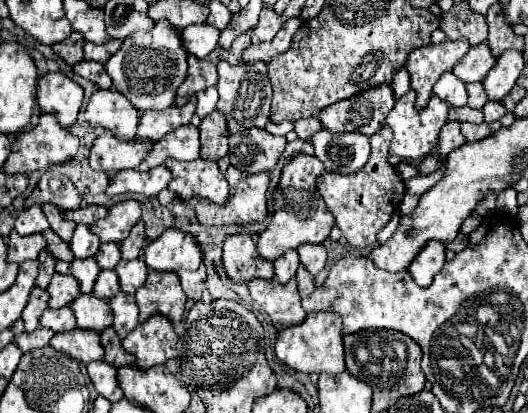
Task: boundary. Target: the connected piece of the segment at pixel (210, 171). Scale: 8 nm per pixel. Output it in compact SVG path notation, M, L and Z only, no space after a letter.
M198 158L192 162L166 160L164 164L172 172L172 182L168 184L168 188L182 200L190 198L192 192L214 204L224 204L228 200L228 182L220 172L218 162Z

